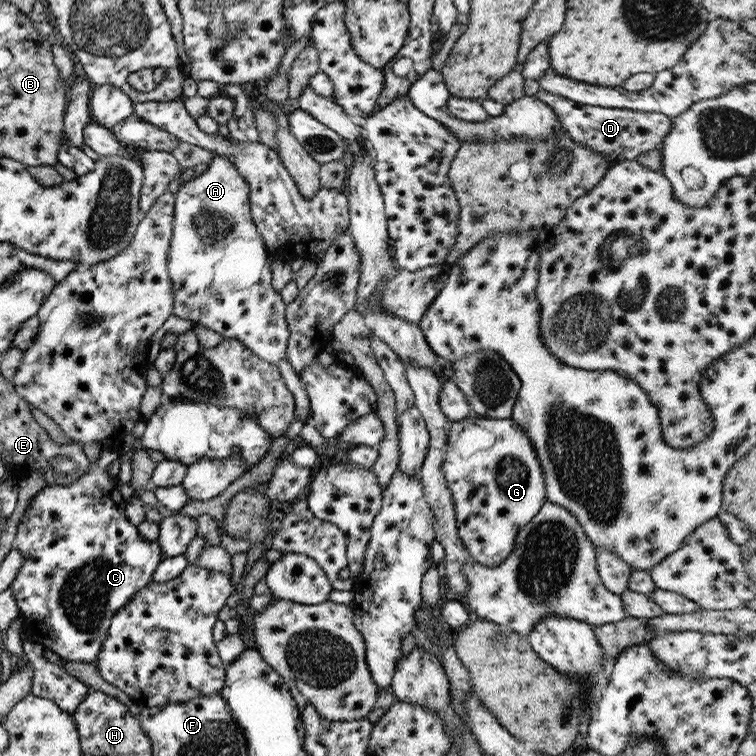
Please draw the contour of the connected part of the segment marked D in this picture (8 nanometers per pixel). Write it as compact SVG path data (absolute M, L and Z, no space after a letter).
M540 87L534 97L553 110L555 118L561 122L566 134L574 142L601 151L605 159L611 159L613 164L622 160L633 160L637 155L657 147L671 130L671 118L661 113L575 104L573 100L549 94Z

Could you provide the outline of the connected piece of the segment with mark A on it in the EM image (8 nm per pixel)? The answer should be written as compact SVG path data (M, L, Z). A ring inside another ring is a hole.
M213 153L211 162L203 167L203 170L199 172L197 177L191 180L183 182L179 185L177 193L174 195L173 203L173 231L171 231L171 239L169 239L169 253L167 253L167 277L168 283L170 283L171 290L173 290L173 316L182 319L191 319L195 325L205 326L209 330L213 330L217 334L221 335L223 339L234 339L245 348L249 348L255 356L263 359L265 362L271 364L278 364L279 360L287 360L285 356L285 349L287 349L287 339L289 338L288 326L284 317L284 304L279 296L279 292L273 290L271 287L270 276L270 258L266 252L265 244L253 219L250 215L249 198L249 185L245 182L245 179L239 173L237 173L237 167L227 161L227 157L219 155L219 153Z

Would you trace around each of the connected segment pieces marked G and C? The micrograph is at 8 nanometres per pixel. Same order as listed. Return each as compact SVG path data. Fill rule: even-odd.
M465 417L452 421L443 451L444 486L451 496L458 540L476 564L497 566L511 553L517 531L525 527L546 502L544 479L535 449L527 433L511 417L504 419Z
M101 448L95 462L90 462L85 473L79 475L75 481L70 480L70 483L64 484L64 486L58 486L58 484L53 483L47 484L47 486L42 488L33 496L33 499L28 502L27 507L24 509L24 514L20 516L19 523L15 530L12 547L19 552L20 566L10 585L19 614L23 618L22 630L27 636L34 637L37 641L40 641L43 649L55 652L60 659L76 662L95 662L99 654L99 649L103 644L103 639L107 636L110 619L113 617L113 614L125 606L127 602L131 600L131 597L150 581L151 576L153 576L155 572L155 568L157 568L159 562L162 562L164 559L159 544L154 540L149 541L141 537L137 528L125 518L124 501L114 495L116 482L111 475L107 473L107 468L109 468L109 464L111 464L113 460L118 459L119 457L114 450Z

